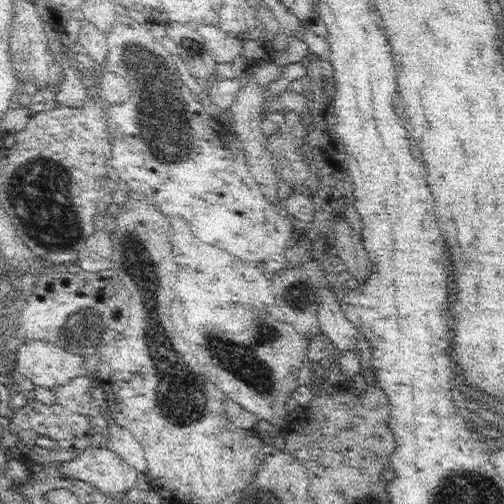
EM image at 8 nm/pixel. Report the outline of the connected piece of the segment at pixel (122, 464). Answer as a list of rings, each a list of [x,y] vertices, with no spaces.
[[[90,449],[82,457],[57,464],[58,475],[62,479],[76,479],[94,486],[95,491],[104,491],[118,497],[135,486],[138,472],[120,456],[108,449]]]

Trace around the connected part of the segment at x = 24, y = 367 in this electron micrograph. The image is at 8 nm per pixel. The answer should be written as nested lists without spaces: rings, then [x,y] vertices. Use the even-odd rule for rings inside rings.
[[[41,342],[22,344],[18,352],[18,370],[34,386],[53,392],[85,372],[80,356]]]

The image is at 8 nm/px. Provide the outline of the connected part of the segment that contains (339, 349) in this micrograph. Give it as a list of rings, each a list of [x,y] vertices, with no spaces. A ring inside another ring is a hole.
[[[326,288],[320,290],[318,312],[321,329],[332,341],[337,356],[353,354],[360,357],[360,346],[356,339],[357,330],[342,316],[342,311]]]

